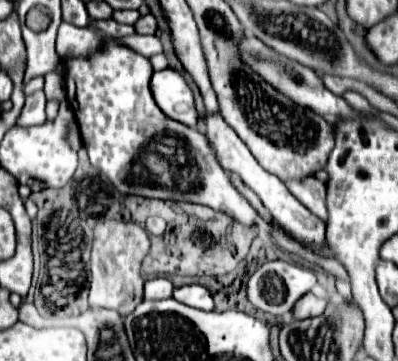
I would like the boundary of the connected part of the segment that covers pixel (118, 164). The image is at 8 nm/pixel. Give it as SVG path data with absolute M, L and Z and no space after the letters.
M108 44L104 50L100 50L90 58L66 60L66 96L80 124L82 140L88 150L90 162L96 168L100 168L114 184L114 188L118 188L122 194L204 204L210 206L212 210L232 216L244 226L254 226L260 220L260 214L232 186L230 174L224 172L218 160L214 158L214 150L210 150L206 136L196 128L188 128L182 126L180 122L166 118L166 114L162 114L162 110L156 106L150 94L152 72L154 70L148 58L118 44Z

